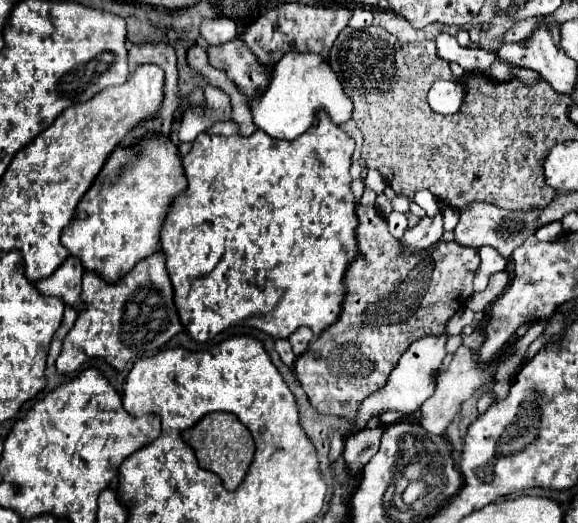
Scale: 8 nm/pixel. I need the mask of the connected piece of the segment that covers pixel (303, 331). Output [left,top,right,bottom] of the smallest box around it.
[288,327,314,357]

